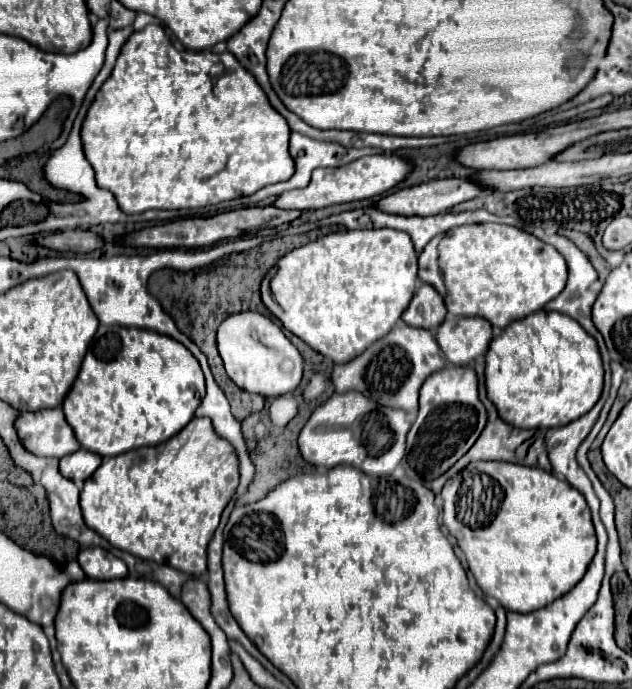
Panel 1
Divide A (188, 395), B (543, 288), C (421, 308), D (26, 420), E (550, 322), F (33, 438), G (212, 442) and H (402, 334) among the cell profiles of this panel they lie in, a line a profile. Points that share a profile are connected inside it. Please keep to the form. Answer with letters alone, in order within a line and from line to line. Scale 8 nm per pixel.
A
B
C
D F
E
G
H

